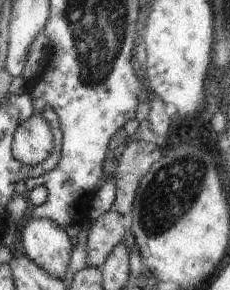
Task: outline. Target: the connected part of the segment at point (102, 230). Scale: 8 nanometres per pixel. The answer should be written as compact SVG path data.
M113 209L94 220L88 229L87 265L100 269L111 250L123 243L124 237L123 216Z

